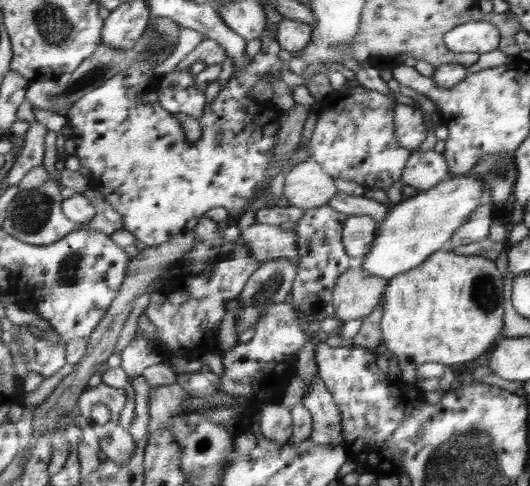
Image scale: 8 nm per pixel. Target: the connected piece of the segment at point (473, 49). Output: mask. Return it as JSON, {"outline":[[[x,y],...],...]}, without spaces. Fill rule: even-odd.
{"outline":[[[466,22],[446,34],[444,41],[450,51],[484,54],[498,49],[501,34],[490,22]]]}

